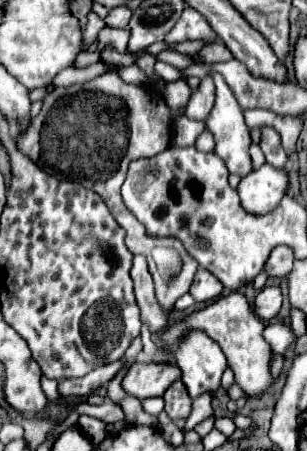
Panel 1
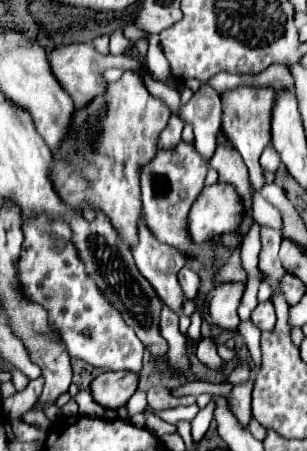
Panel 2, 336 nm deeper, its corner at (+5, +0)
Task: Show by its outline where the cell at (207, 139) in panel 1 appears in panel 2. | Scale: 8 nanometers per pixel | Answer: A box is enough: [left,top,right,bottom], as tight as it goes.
[211,146,255,214]

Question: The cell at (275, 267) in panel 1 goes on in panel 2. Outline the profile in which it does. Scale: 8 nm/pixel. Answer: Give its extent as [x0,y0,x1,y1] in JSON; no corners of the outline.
[203,282,245,330]

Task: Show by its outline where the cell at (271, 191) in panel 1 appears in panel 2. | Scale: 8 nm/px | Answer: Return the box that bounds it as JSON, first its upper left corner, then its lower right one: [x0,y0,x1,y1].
[189,184,243,242]

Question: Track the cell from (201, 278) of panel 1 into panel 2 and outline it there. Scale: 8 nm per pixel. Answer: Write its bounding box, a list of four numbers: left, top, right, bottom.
[179,266,199,300]

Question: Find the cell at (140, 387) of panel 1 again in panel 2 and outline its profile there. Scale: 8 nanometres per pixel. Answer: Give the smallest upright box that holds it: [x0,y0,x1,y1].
[91,372,139,410]

